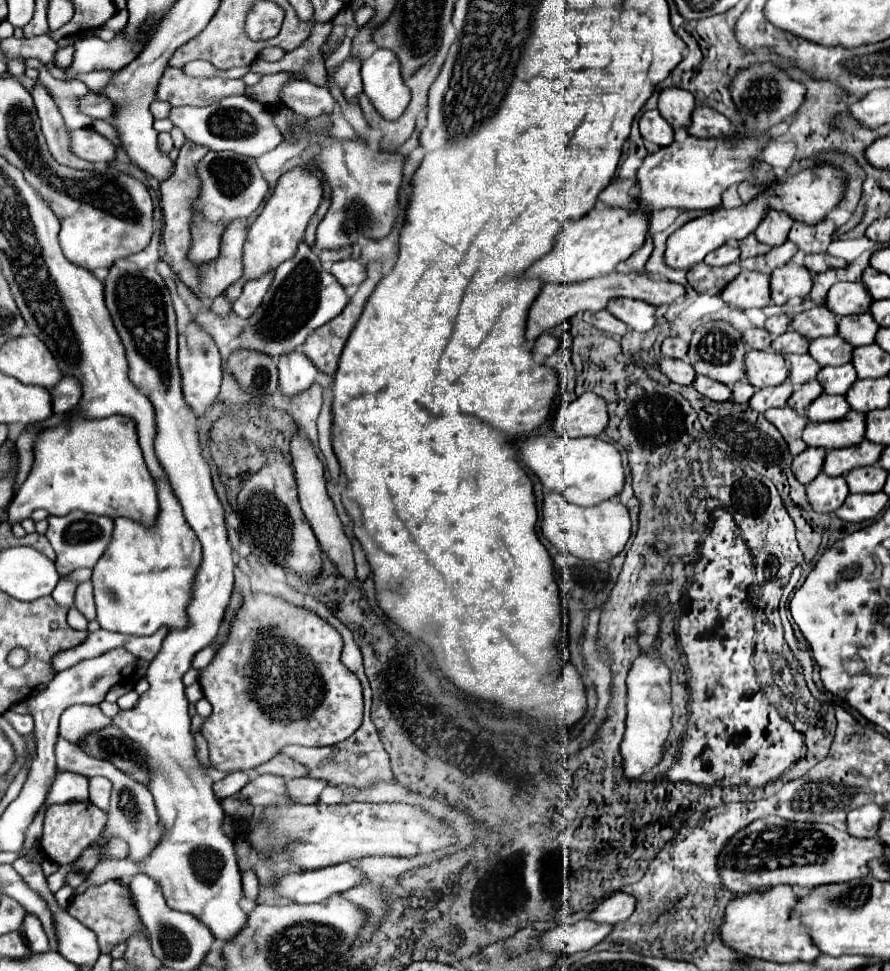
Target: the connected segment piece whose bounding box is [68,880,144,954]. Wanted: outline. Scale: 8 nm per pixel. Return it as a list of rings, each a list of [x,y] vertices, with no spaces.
[[[110,880],[102,886],[90,886],[84,896],[76,896],[74,902],[68,906],[68,912],[78,918],[84,926],[88,926],[96,938],[98,938],[98,946],[100,946],[100,952],[108,954],[116,944],[120,942],[126,942],[128,936],[134,932],[134,930],[140,930],[144,928],[140,924],[140,916],[138,916],[138,910],[134,908],[132,904],[132,896],[130,896],[130,888],[128,886],[122,886],[122,882],[118,880]]]

